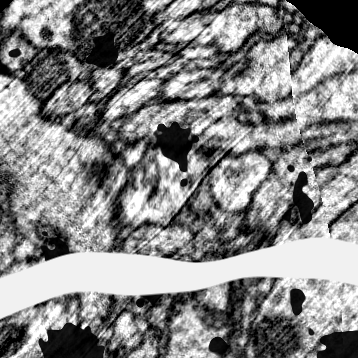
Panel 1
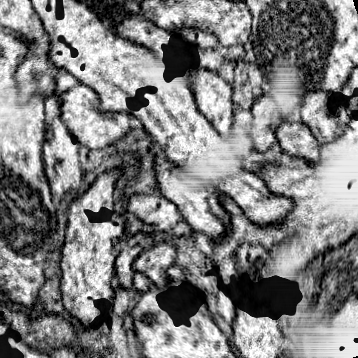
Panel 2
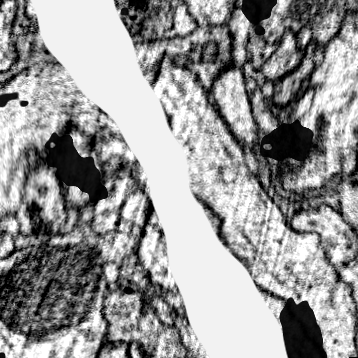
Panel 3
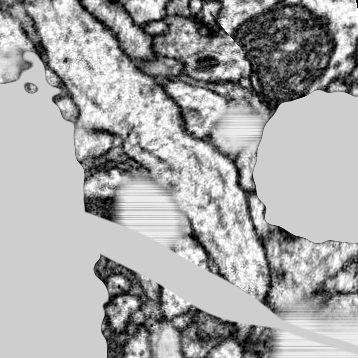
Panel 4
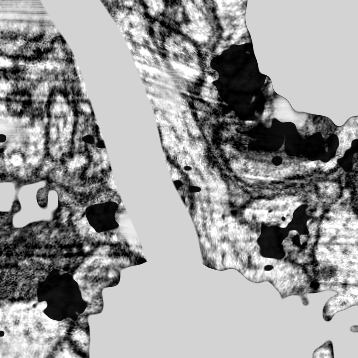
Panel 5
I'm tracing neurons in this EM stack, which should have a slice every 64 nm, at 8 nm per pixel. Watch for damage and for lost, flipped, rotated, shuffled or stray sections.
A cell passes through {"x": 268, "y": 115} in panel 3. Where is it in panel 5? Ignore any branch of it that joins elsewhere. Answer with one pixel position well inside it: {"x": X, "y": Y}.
{"x": 210, "y": 94}

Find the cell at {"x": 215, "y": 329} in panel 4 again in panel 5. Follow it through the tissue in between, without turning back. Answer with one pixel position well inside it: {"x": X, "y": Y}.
{"x": 175, "y": 13}

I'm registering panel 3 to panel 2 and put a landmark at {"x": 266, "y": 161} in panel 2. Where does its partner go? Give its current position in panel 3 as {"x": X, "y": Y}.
{"x": 121, "y": 158}

